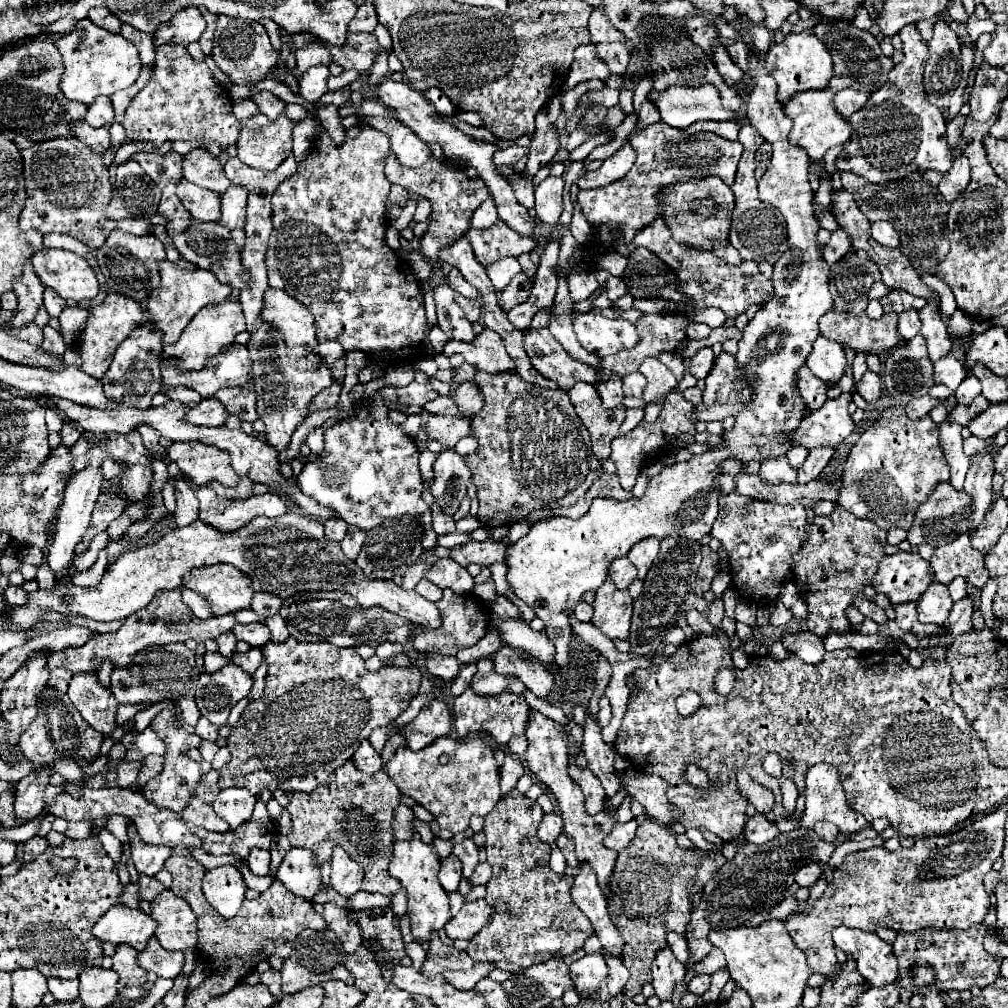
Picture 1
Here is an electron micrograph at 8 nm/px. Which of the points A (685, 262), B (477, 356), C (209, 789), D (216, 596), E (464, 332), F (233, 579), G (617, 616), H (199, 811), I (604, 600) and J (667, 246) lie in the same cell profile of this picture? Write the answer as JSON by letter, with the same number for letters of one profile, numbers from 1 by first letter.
{"A":1,"B":2,"C":3,"D":4,"E":5,"F":4,"G":6,"H":7,"I":6,"J":1}

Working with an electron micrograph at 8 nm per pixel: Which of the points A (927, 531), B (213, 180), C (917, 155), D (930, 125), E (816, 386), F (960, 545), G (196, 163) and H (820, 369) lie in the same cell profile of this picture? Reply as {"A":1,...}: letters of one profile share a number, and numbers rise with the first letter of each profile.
{"A":1,"B":2,"C":3,"D":3,"E":4,"F":5,"G":2,"H":6}

